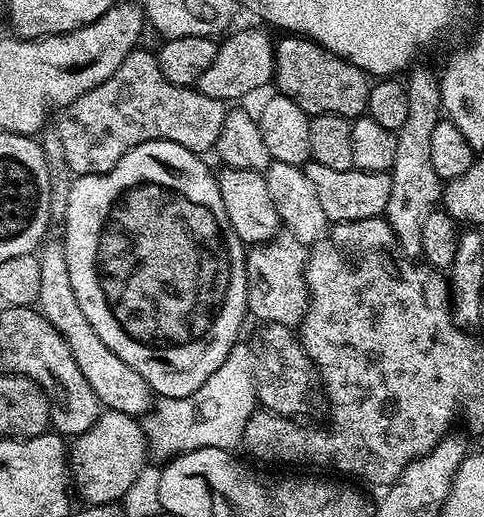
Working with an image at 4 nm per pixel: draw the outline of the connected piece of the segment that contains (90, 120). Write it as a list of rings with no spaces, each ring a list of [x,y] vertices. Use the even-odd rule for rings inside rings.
[[[143,48],[134,49],[105,83],[85,91],[58,114],[57,130],[72,174],[108,173],[142,141],[172,141],[200,155],[214,150],[228,102],[209,99],[195,87],[169,83],[161,75],[158,56]]]

